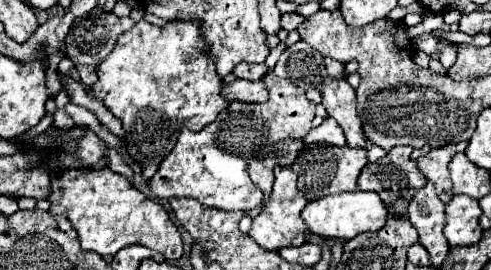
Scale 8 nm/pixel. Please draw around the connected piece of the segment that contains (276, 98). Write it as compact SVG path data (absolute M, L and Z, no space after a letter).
M272 72L265 75L263 82L269 91L267 103L247 105L235 101L225 111L221 111L217 119L205 129L197 133L189 129L181 131L177 145L165 157L155 177L149 181L155 197L163 201L169 201L173 197L191 197L197 199L203 207L223 211L251 211L263 205L263 193L247 175L249 159L265 145L273 145L287 137L305 137L315 117L315 103L305 97L305 91L301 87Z

